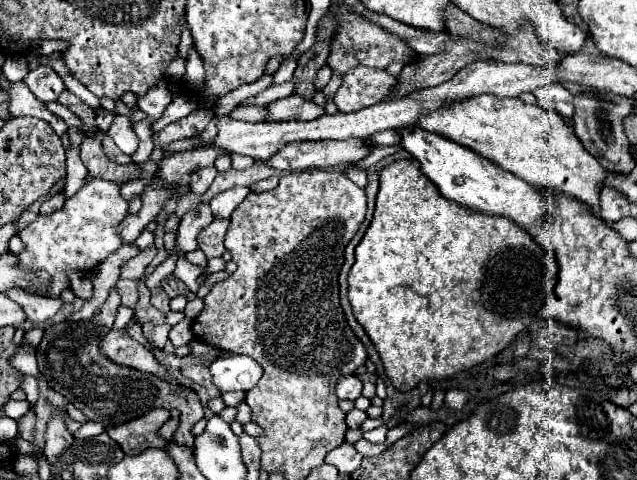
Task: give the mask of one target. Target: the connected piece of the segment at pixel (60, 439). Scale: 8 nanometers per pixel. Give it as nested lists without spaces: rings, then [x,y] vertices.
[[[60,410],[60,412],[54,412],[50,422],[48,422],[48,428],[46,428],[46,446],[44,446],[44,454],[48,456],[48,462],[54,464],[56,458],[72,444],[72,434],[68,432],[66,428],[66,416],[68,412],[66,410]]]

